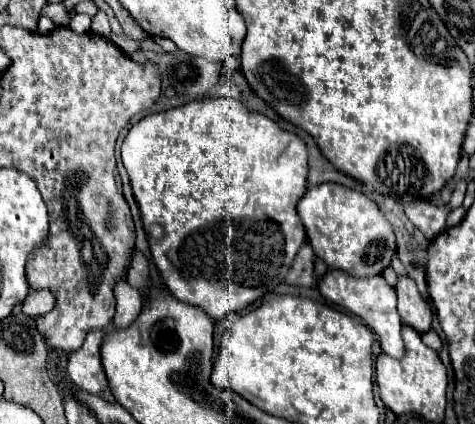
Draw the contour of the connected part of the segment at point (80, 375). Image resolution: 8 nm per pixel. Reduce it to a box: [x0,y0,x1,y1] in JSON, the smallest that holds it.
[66,331,114,401]

